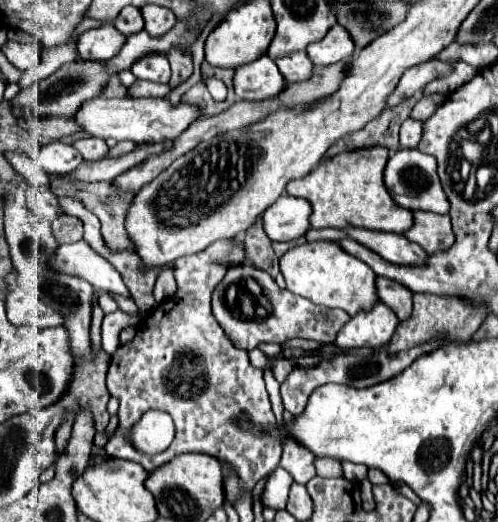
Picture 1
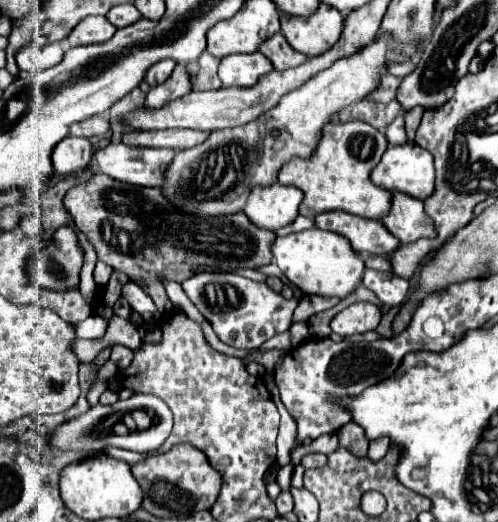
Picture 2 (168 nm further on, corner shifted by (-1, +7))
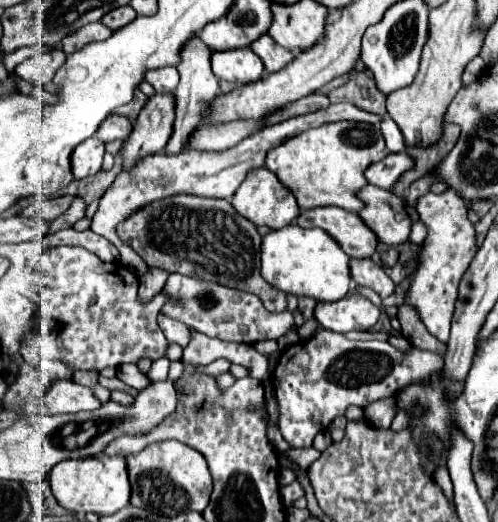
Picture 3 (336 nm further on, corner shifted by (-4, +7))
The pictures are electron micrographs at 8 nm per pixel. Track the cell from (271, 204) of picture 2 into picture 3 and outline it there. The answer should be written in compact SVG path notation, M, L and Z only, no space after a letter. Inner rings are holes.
M257 167L247 173L245 181L235 191L231 203L237 209L237 213L241 213L245 219L253 221L255 225L267 225L269 229L281 229L285 225L293 223L299 215L299 207L297 207L293 193L285 185L279 183L275 173L271 173L265 167Z

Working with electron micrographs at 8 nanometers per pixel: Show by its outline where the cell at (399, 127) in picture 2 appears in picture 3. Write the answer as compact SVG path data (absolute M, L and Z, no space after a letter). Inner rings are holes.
M385 115L383 123L381 123L381 133L383 133L385 143L387 143L387 149L391 153L399 153L399 151L405 149L405 139L403 139L397 123L389 115Z

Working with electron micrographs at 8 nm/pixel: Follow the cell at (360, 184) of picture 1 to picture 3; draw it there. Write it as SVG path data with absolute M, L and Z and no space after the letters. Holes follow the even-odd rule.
M337 121L325 123L317 129L307 129L305 133L299 133L297 137L271 149L265 157L265 167L271 169L289 191L293 191L301 209L335 205L357 213L363 205L355 193L367 185L363 171L371 163L381 161L387 153L383 135L375 125Z

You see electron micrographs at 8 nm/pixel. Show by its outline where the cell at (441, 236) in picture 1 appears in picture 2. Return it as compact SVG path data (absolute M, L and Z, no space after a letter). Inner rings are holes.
M394 193L392 209L382 217L382 223L402 241L402 245L436 237L434 221L426 215L424 203L420 199L406 197L404 193Z

